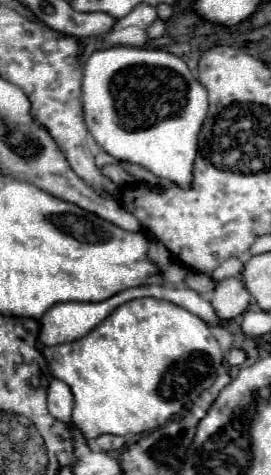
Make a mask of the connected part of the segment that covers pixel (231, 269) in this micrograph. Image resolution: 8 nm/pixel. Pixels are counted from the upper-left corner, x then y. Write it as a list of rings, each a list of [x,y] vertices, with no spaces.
[[[228,259],[228,261],[224,261],[224,263],[212,273],[212,279],[214,279],[214,283],[220,283],[220,281],[224,281],[224,279],[230,279],[230,277],[240,275],[240,271],[242,271],[242,261],[238,261],[238,259]]]

